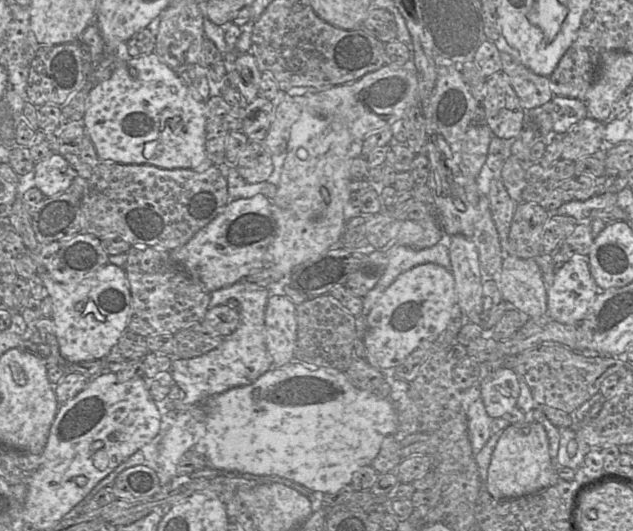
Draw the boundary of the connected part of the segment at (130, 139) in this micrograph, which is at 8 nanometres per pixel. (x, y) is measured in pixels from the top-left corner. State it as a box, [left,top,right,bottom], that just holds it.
[82,50,212,172]

